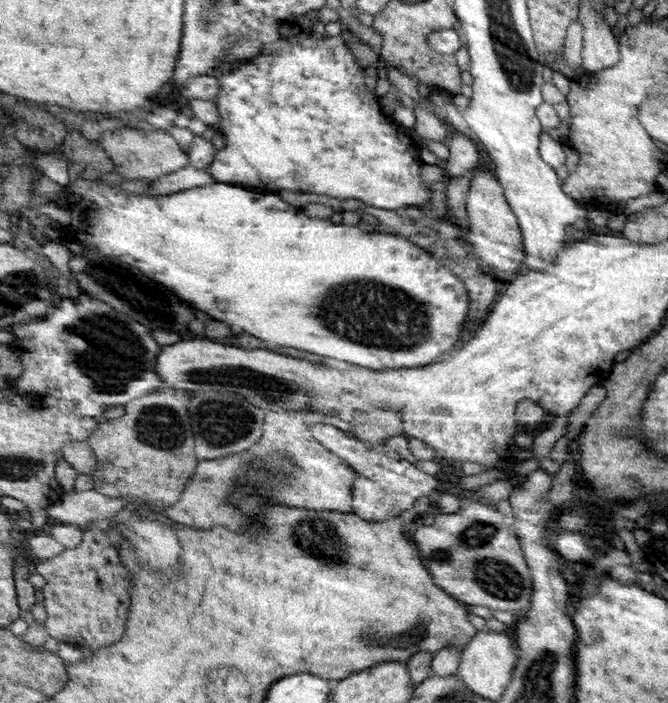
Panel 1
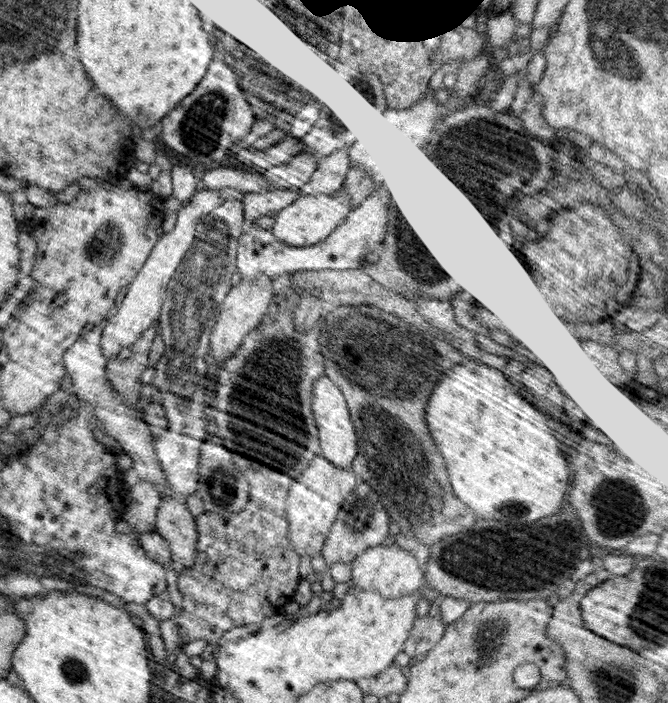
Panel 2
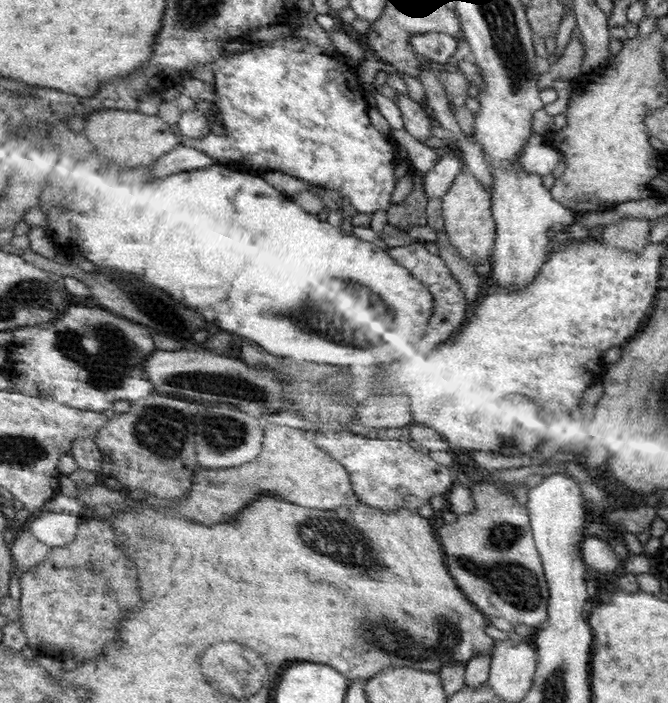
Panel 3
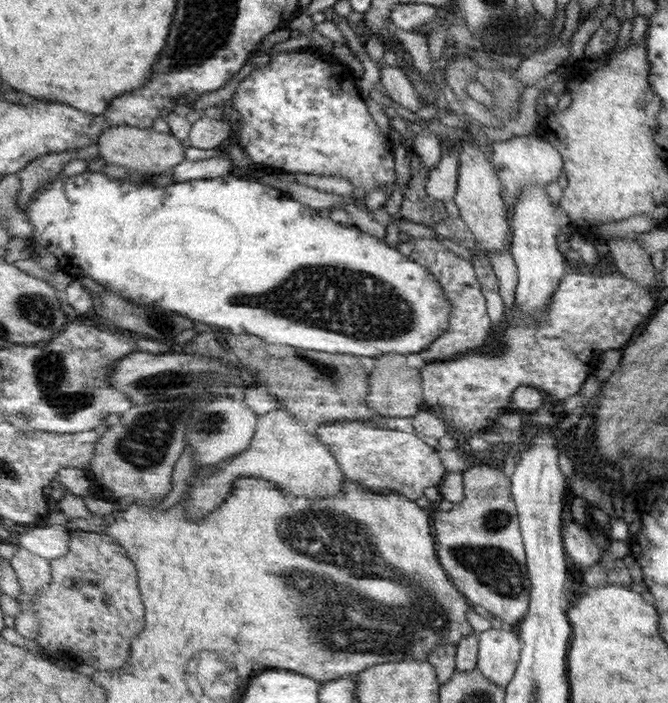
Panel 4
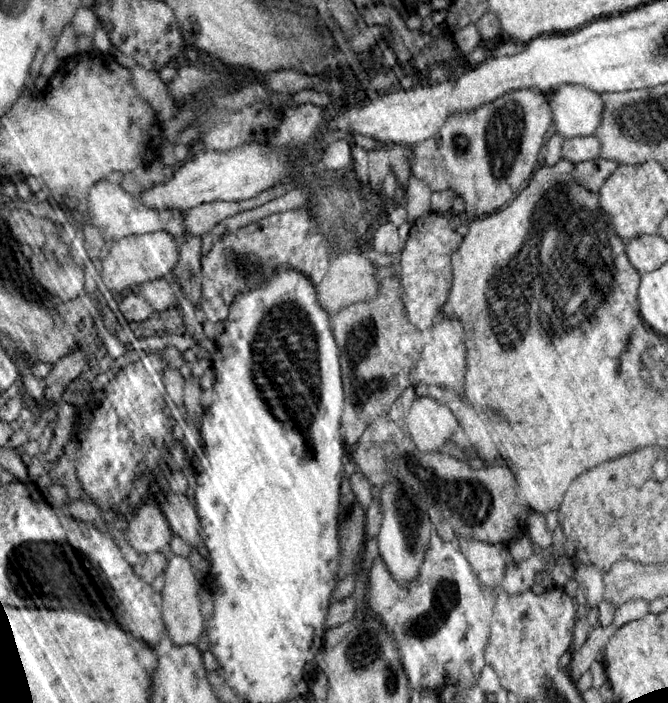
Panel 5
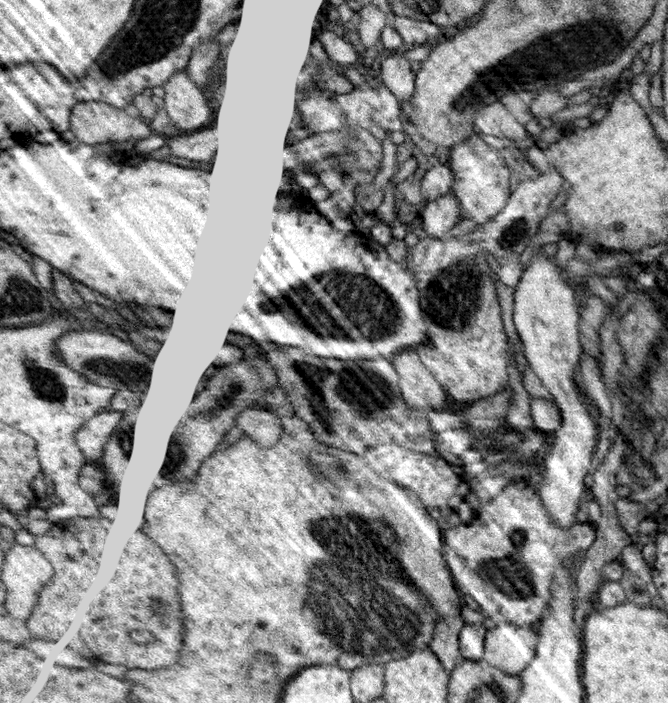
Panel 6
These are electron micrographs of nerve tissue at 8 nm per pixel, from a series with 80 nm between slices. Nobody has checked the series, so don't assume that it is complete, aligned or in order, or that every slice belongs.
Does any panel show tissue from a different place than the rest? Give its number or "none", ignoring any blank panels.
2

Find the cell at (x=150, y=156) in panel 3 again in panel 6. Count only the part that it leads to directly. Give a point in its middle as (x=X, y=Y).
(x=95, y=123)

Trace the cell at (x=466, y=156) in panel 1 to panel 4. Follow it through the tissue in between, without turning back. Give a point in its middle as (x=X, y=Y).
(x=440, y=184)

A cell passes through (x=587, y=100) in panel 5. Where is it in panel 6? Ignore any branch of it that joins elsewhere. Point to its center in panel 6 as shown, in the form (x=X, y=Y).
(x=510, y=648)

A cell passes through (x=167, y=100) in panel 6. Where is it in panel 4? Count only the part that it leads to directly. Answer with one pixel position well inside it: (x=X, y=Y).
(x=207, y=133)

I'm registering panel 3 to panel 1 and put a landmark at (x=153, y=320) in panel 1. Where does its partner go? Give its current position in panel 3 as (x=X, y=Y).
(x=157, y=322)

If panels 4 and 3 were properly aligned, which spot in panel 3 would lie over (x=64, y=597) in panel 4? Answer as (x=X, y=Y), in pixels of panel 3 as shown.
(x=59, y=590)

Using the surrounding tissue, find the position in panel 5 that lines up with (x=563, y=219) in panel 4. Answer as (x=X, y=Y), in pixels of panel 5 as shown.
(x=143, y=169)

